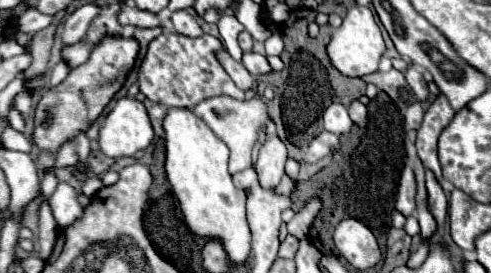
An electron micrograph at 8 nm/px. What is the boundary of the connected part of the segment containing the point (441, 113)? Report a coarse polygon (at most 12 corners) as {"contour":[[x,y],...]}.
{"contour":[[431,102],[417,132],[417,154],[441,178],[437,142],[455,110]]}

